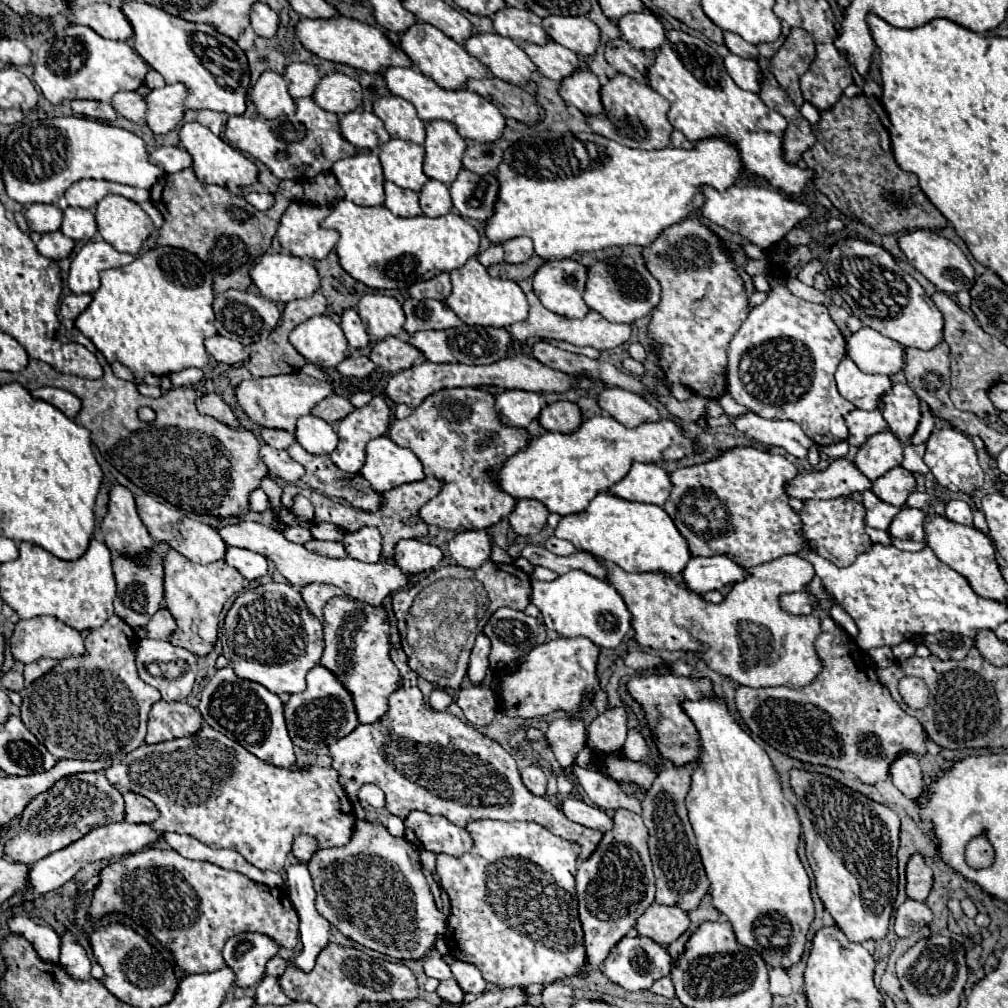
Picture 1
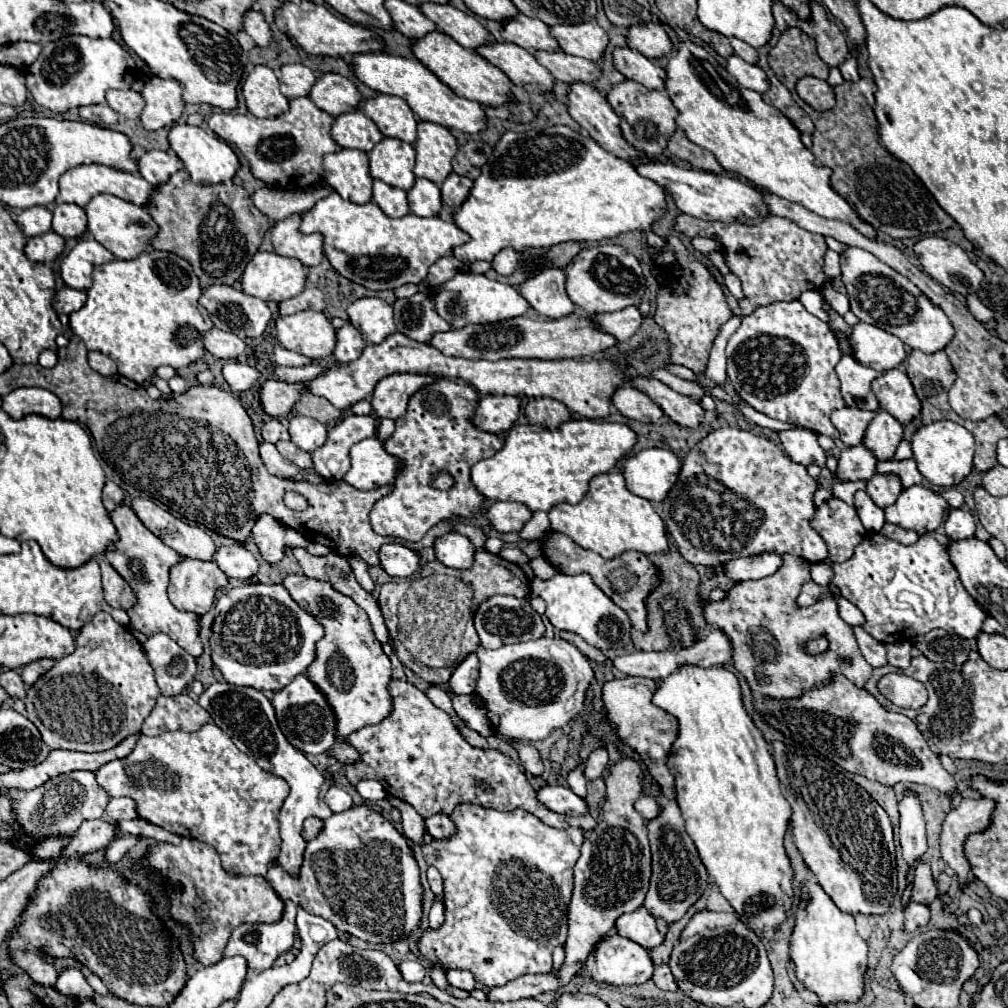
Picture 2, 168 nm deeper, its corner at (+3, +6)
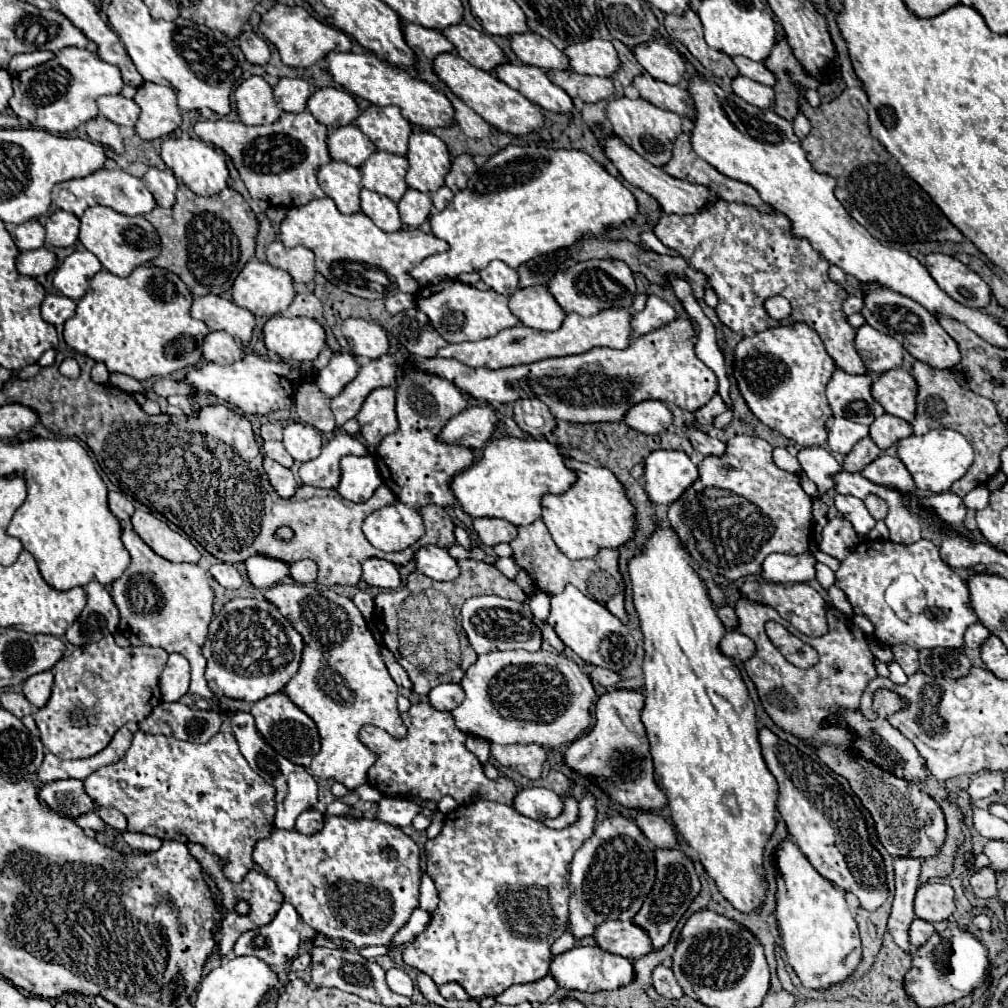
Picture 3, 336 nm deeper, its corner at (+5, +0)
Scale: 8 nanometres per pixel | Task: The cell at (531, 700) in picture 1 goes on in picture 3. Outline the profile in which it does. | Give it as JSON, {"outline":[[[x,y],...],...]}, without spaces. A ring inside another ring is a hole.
{"outline":[[[491,651],[487,655],[479,655],[477,663],[465,671],[459,685],[465,691],[465,699],[451,711],[455,727],[467,735],[475,735],[491,743],[537,743],[541,747],[557,747],[563,743],[573,743],[577,737],[581,737],[593,719],[591,705],[595,701],[595,689],[591,679],[575,661],[559,653]]]}

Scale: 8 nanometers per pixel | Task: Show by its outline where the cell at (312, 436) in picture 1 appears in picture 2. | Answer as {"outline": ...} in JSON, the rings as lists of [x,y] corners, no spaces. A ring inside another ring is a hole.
{"outline":[[[295,415],[289,423],[291,441],[303,451],[315,451],[327,441],[327,427],[313,417]]]}

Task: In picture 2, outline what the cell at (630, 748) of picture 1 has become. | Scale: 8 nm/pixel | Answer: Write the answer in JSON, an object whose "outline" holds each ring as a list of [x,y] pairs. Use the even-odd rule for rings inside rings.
{"outline":[[[621,757],[609,767],[605,785],[607,795],[603,803],[601,821],[585,837],[581,845],[581,857],[575,863],[575,887],[567,913],[569,935],[565,941],[565,963],[559,971],[559,977],[555,977],[553,973],[521,975],[509,981],[507,985],[489,989],[489,1001],[517,1001],[523,997],[535,997],[545,991],[557,991],[581,971],[585,959],[593,953],[593,947],[615,927],[615,921],[623,913],[631,913],[643,905],[651,877],[651,853],[645,819],[633,807],[635,799],[643,791],[641,763],[633,757]]]}

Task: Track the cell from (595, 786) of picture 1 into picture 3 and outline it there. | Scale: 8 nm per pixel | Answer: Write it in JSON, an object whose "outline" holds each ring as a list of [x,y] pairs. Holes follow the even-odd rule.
{"outline":[[[639,813],[639,817],[635,819],[637,827],[643,831],[643,835],[657,847],[657,849],[675,849],[677,839],[675,833],[671,829],[671,825],[659,817],[657,813]]]}

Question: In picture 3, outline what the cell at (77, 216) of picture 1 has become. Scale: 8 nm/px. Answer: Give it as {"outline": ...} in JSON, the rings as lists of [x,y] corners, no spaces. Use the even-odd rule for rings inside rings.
{"outline":[[[55,211],[45,223],[45,231],[53,247],[71,247],[79,235],[79,219],[67,211]]]}

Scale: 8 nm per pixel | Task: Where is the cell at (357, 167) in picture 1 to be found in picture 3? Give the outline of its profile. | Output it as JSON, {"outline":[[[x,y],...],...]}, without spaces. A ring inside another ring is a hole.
{"outline":[[[331,161],[317,173],[317,183],[329,199],[335,201],[337,209],[345,215],[359,211],[361,171],[343,161]]]}

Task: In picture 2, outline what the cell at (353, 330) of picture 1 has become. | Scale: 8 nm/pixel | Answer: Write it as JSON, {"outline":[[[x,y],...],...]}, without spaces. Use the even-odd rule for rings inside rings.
{"outline":[[[347,321],[341,329],[337,329],[337,345],[335,345],[335,359],[341,363],[355,361],[361,351],[365,349],[365,341],[361,333]]]}

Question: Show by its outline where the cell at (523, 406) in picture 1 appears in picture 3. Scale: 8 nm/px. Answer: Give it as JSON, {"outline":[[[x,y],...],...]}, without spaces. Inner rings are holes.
{"outline":[[[469,407],[455,415],[439,431],[437,439],[449,445],[461,445],[469,449],[481,449],[495,431],[495,413],[491,407]]]}

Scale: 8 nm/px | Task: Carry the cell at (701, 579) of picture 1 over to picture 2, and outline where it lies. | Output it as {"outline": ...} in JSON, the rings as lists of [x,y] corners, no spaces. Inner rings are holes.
{"outline":[[[763,553],[745,559],[729,559],[729,563],[721,563],[719,571],[733,581],[749,581],[749,579],[763,579],[775,573],[781,565],[781,555],[777,553]]]}

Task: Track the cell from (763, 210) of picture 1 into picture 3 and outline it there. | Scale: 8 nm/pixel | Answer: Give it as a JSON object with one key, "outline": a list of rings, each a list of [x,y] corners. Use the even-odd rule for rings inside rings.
{"outline":[[[615,135],[605,137],[605,155],[611,159],[611,163],[617,167],[617,171],[623,175],[623,179],[629,185],[635,185],[641,191],[653,195],[659,201],[659,205],[663,207],[663,211],[667,211],[667,213],[677,213],[677,215],[697,213],[703,205],[707,205],[709,199],[713,199],[713,195],[711,195],[711,191],[707,187],[703,187],[703,185],[691,185],[687,181],[681,181],[681,179],[675,179],[675,177],[667,175],[661,167],[655,167],[649,161],[645,161],[641,155],[637,155],[631,147],[627,147]]]}

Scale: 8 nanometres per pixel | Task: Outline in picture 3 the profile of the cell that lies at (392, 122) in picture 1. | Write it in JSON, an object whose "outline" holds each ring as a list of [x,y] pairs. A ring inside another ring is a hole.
{"outline":[[[371,105],[353,121],[353,125],[373,141],[377,151],[387,151],[393,155],[407,153],[411,123],[401,115],[399,107]]]}

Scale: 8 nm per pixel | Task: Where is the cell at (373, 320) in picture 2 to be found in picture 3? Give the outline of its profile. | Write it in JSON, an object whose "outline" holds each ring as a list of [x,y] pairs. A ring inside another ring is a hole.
{"outline":[[[347,319],[343,321],[341,331],[351,347],[351,353],[357,357],[361,355],[367,359],[379,359],[389,353],[387,331],[373,321]]]}

